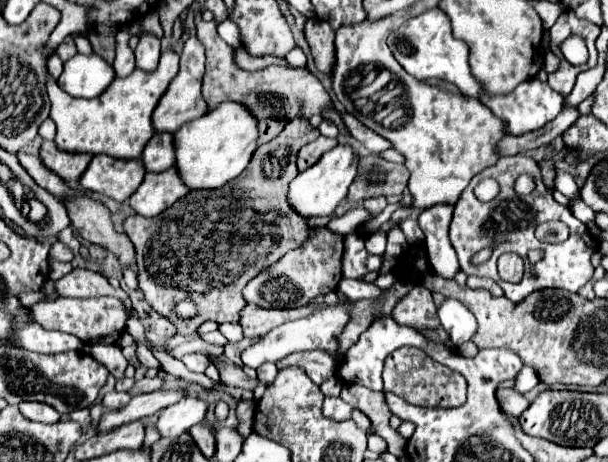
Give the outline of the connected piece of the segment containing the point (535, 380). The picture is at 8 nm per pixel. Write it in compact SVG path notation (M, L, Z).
M532 369L532 371L522 371L522 373L516 377L514 389L520 391L520 393L526 393L526 391L530 391L532 387L536 387L538 383L540 383L540 377L538 377L536 369Z

